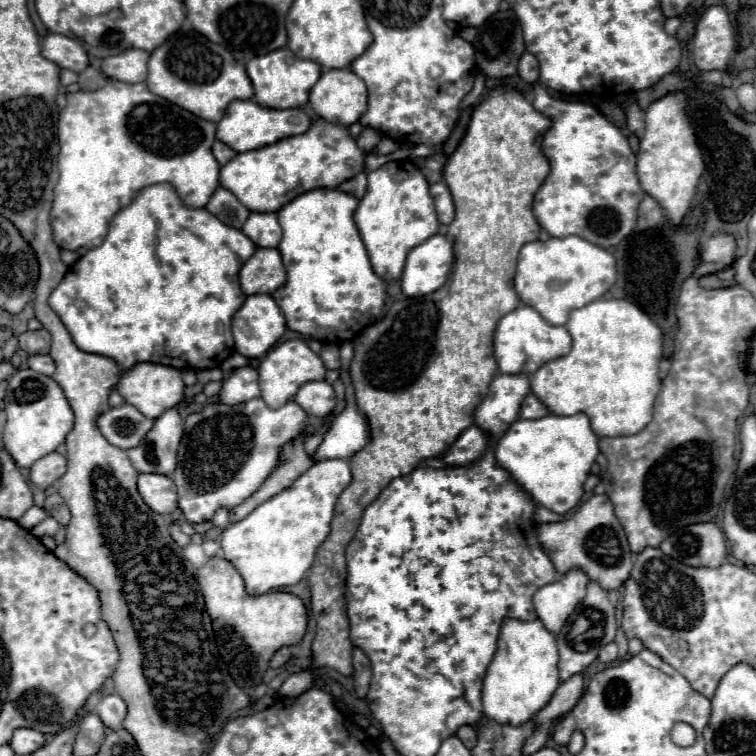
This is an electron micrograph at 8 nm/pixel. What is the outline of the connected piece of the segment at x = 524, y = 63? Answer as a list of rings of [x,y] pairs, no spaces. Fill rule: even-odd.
[[[524,53],[518,61],[518,75],[528,81],[528,83],[534,83],[538,79],[538,61],[536,57],[532,57],[532,53]]]

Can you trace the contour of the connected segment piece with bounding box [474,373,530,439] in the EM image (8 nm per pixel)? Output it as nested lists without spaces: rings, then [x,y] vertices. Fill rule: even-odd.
[[[498,373],[490,383],[490,393],[476,407],[476,425],[480,425],[480,429],[488,429],[494,439],[500,437],[500,433],[504,433],[504,425],[508,425],[508,421],[518,419],[520,405],[528,393],[530,377],[526,373]]]

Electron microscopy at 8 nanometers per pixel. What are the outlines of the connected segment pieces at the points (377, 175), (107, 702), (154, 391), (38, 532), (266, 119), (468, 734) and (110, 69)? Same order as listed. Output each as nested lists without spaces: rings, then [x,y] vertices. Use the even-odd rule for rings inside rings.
[[[390,161],[386,165],[382,165],[376,171],[368,173],[368,187],[366,187],[366,195],[360,199],[360,205],[354,213],[354,221],[360,229],[362,241],[366,245],[370,263],[374,267],[374,273],[378,277],[382,277],[384,281],[392,281],[400,277],[400,269],[404,267],[404,253],[408,253],[408,249],[412,249],[412,245],[420,245],[420,241],[426,241],[428,237],[438,233],[438,219],[436,219],[436,209],[434,209],[434,201],[428,193],[428,181],[422,175],[422,171],[418,167],[414,167],[412,161]]]
[[[106,695],[96,705],[96,715],[102,719],[102,723],[110,729],[118,729],[126,717],[126,703],[118,695]]]
[[[138,363],[132,369],[124,373],[120,383],[116,385],[118,393],[124,397],[126,403],[134,405],[144,413],[148,419],[160,417],[166,409],[176,407],[184,399],[184,381],[180,377],[180,369],[166,367],[166,365],[156,365],[156,363]]]
[[[46,517],[36,527],[32,527],[30,533],[36,537],[44,537],[44,535],[56,535],[56,531],[58,531],[58,521],[54,517]]]
[[[236,99],[228,105],[226,115],[218,123],[216,137],[220,141],[224,141],[228,147],[236,149],[238,153],[244,153],[244,151],[260,149],[264,145],[272,145],[284,137],[300,135],[310,127],[310,123],[312,123],[312,119],[302,109],[268,109],[268,107],[260,107],[252,99],[246,99],[246,101]]]
[[[470,725],[460,727],[456,737],[460,737],[460,741],[464,741],[464,745],[468,745],[468,749],[472,749],[472,745],[476,745],[476,731]]]
[[[128,49],[124,53],[102,59],[102,71],[110,79],[118,79],[124,83],[140,83],[146,79],[148,57],[148,51]]]

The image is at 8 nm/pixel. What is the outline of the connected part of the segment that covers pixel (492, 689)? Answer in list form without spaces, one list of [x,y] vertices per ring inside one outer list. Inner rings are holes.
[[[504,619],[498,635],[498,651],[484,677],[484,717],[498,723],[522,725],[544,705],[548,705],[558,685],[560,679],[556,669],[556,635],[550,633],[540,619]]]

